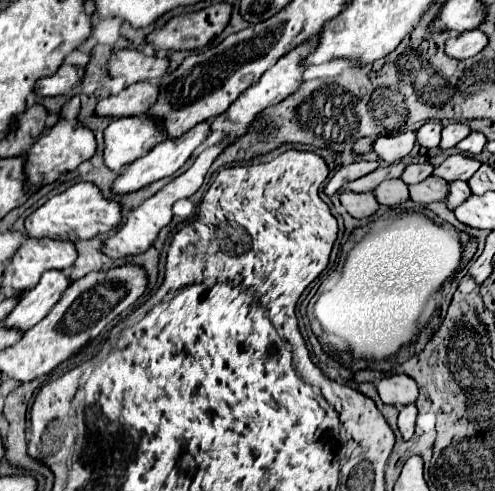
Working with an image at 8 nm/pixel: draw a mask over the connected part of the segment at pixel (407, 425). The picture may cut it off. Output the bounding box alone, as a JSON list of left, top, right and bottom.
[399,404,417,440]

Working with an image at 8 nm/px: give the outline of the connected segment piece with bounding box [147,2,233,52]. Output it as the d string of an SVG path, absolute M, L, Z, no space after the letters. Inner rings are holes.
M217 2L197 12L175 16L165 26L151 32L147 42L153 42L155 50L201 50L225 30L231 12L233 4Z

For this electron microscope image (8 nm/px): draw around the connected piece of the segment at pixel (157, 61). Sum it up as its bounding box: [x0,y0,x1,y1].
[109,48,169,86]

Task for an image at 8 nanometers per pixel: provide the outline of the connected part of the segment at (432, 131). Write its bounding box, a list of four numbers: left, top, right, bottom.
[417,122,443,148]

